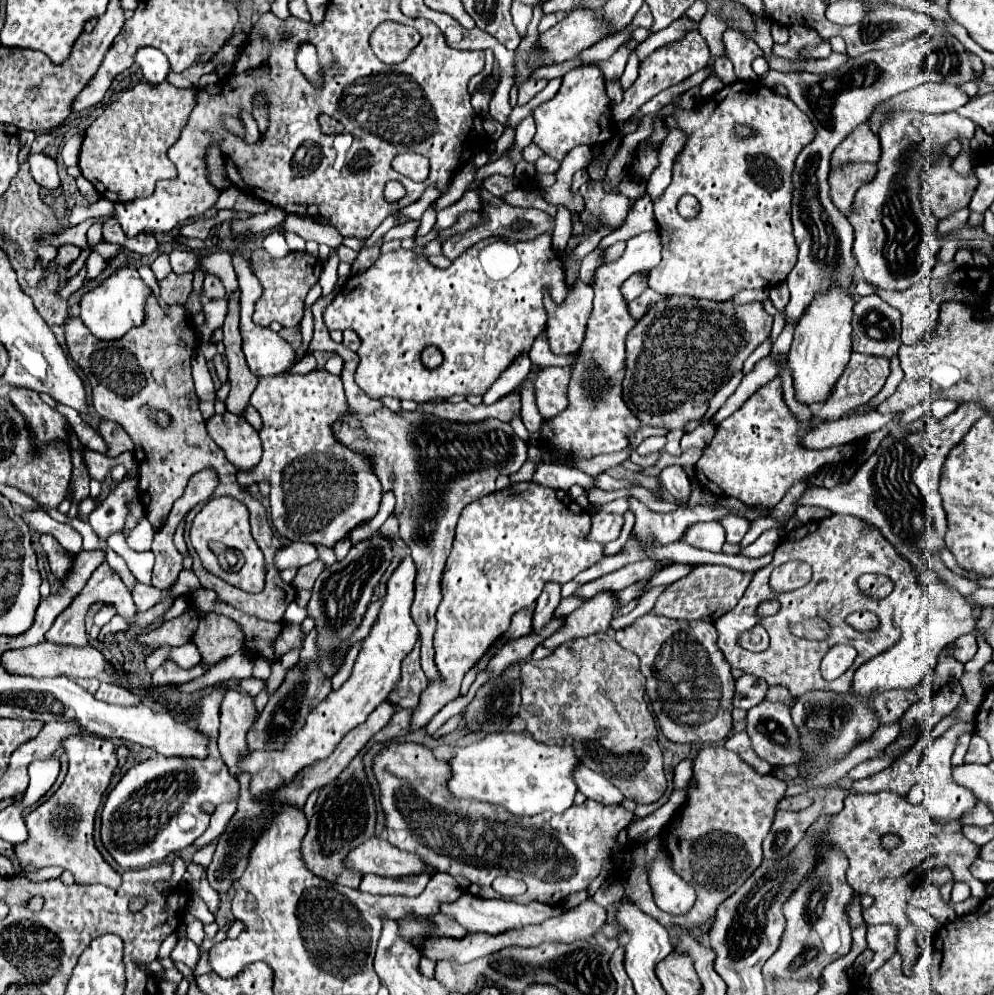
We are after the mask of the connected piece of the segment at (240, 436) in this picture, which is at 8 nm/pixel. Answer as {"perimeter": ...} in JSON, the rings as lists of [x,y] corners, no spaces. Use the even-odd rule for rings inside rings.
{"perimeter":[[[233,413],[213,415],[207,421],[207,431],[225,451],[227,461],[237,467],[237,471],[253,471],[253,465],[261,461],[263,449],[259,433],[245,419]]]}

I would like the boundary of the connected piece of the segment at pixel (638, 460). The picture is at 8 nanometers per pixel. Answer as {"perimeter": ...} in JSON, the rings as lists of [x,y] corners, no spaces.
{"perimeter":[[[636,450],[631,453],[630,459],[636,463],[637,465],[641,466],[642,468],[645,467],[653,467],[657,464],[659,460],[660,452],[652,453],[651,455],[647,456],[640,456]]]}

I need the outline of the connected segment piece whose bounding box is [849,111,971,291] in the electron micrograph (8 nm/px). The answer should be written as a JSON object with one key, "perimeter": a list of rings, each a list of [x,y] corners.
{"perimeter":[[[891,111],[879,129],[881,159],[875,179],[863,185],[853,203],[849,223],[855,229],[853,255],[859,263],[861,277],[873,287],[887,291],[903,291],[923,281],[937,263],[941,239],[935,233],[937,223],[927,215],[919,201],[919,173],[927,167],[925,153],[943,151],[949,139],[971,139],[971,121],[957,113],[915,113]]]}

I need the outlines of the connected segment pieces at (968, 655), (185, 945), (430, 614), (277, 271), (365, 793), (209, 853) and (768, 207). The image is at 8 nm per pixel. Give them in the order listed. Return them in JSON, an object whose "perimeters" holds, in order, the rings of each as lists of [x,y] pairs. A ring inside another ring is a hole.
{"perimeters":[[[[973,633],[955,639],[955,643],[953,643],[953,657],[959,663],[971,661],[975,657],[975,653],[977,653],[977,639],[973,637]]],[[[183,937],[183,939],[177,941],[175,949],[171,951],[171,959],[173,959],[173,961],[183,961],[183,963],[189,965],[191,969],[195,969],[197,961],[199,961],[199,947],[197,947],[191,939]]],[[[337,283],[329,295],[319,297],[311,307],[315,331],[309,343],[309,353],[331,351],[343,359],[341,381],[349,411],[333,425],[335,439],[351,451],[367,455],[373,465],[373,473],[383,485],[383,493],[391,491],[397,499],[393,513],[399,519],[399,537],[411,549],[411,557],[417,565],[411,619],[419,627],[421,635],[421,667],[427,679],[433,681],[439,675],[433,661],[435,613],[441,603],[441,575],[451,551],[459,513],[467,503],[471,503],[471,497],[475,501],[475,497],[479,499],[493,493],[499,475],[513,475],[521,469],[521,465],[527,461],[527,443],[515,435],[509,423],[501,423],[499,419],[485,419],[471,425],[445,423],[445,419],[435,419],[435,415],[423,411],[393,413],[385,409],[381,401],[369,399],[353,379],[359,363],[357,353],[333,343],[329,329],[321,319],[323,309],[339,291],[341,283]]],[[[255,249],[251,253],[251,271],[265,287],[265,293],[255,307],[253,321],[261,327],[269,327],[269,323],[273,321],[281,323],[283,327],[297,327],[303,317],[305,295],[319,281],[321,269],[323,269],[323,261],[309,253],[289,253],[281,259],[273,259],[263,249]]],[[[397,709],[395,715],[391,717],[391,721],[363,747],[363,751],[359,751],[359,755],[349,763],[349,767],[333,783],[325,785],[321,789],[319,799],[315,803],[315,813],[309,819],[309,831],[305,835],[303,847],[301,847],[307,869],[313,871],[315,875],[319,875],[319,877],[323,877],[331,883],[339,883],[339,885],[359,889],[363,873],[349,871],[345,867],[345,857],[349,855],[349,851],[353,851],[355,847],[365,843],[365,839],[371,839],[375,835],[375,819],[377,819],[375,797],[373,797],[371,785],[367,783],[367,777],[365,777],[363,755],[375,743],[391,743],[391,741],[399,739],[399,733],[409,729],[411,715],[413,715],[411,709]]],[[[213,843],[207,845],[207,847],[203,847],[203,849],[199,849],[199,851],[195,851],[195,855],[193,855],[195,865],[201,865],[203,871],[207,871],[207,867],[209,867],[209,863],[213,859],[213,853],[215,853],[215,845]]],[[[737,81],[737,91],[719,91],[691,111],[677,111],[667,119],[667,129],[671,127],[685,129],[689,141],[673,165],[673,183],[653,202],[663,259],[651,269],[649,287],[661,295],[691,295],[729,301],[743,289],[769,289],[785,281],[797,263],[797,243],[791,229],[791,171],[801,147],[813,141],[811,119],[789,97],[779,97],[757,81]],[[737,123],[749,125],[757,133],[747,139],[737,139],[733,131]],[[685,193],[697,197],[701,205],[701,211],[691,219],[683,219],[677,213],[677,201]]]]}

